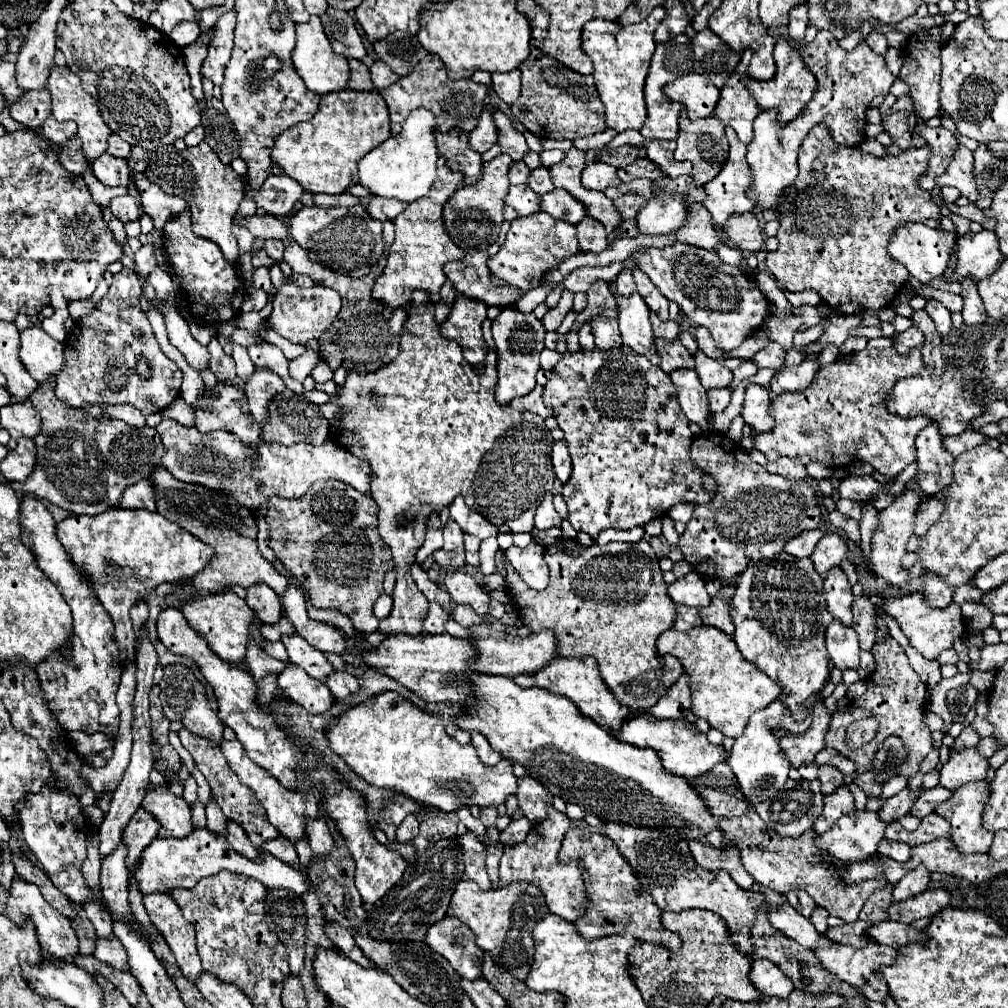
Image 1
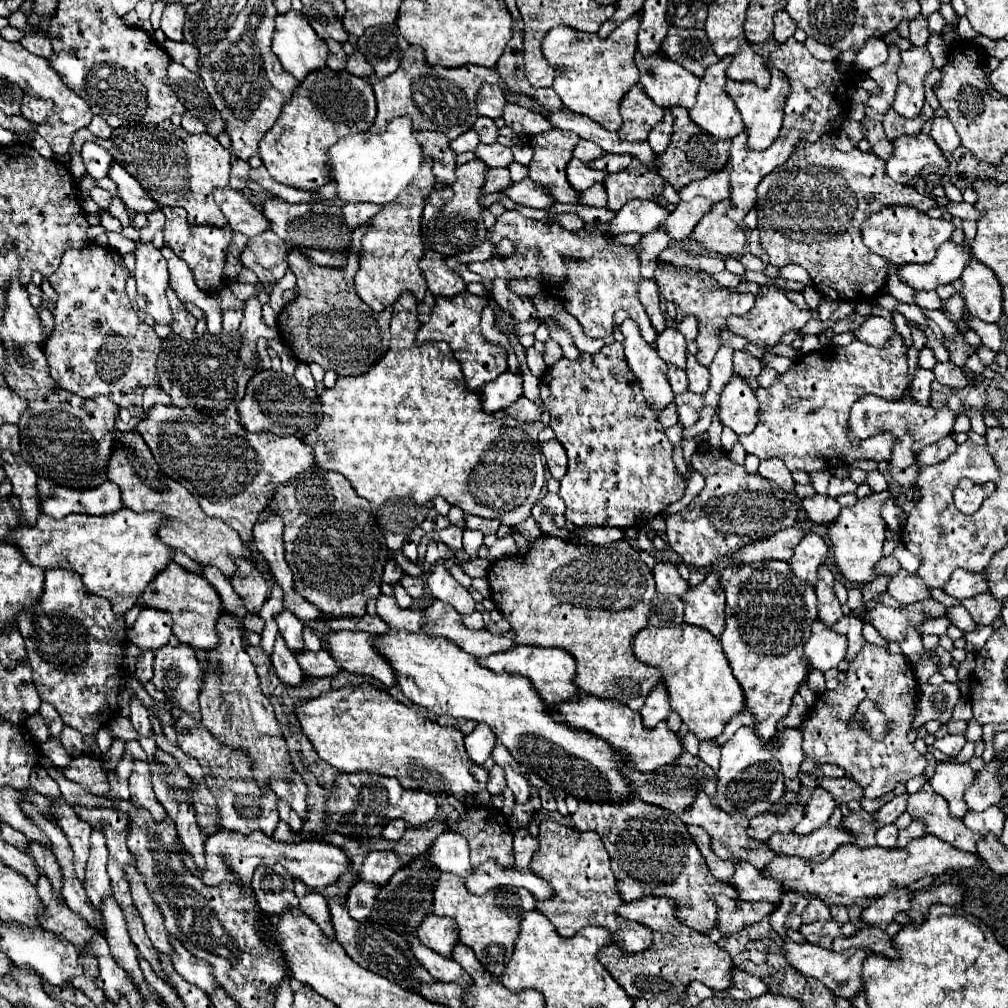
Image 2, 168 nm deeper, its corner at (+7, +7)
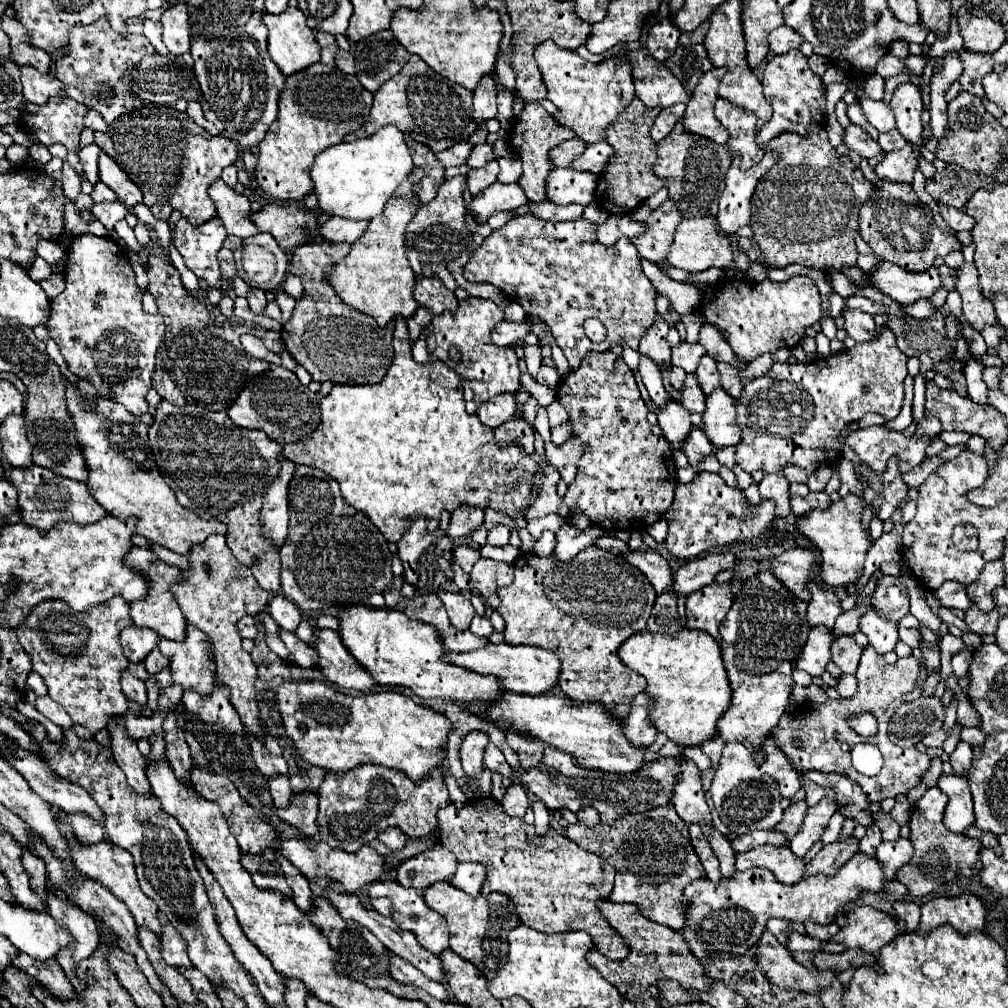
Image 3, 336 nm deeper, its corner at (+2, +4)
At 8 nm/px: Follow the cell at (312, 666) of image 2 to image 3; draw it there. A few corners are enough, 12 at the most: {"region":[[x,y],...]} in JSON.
{"region":[[295,633],[279,637],[299,667],[313,669],[317,653]]}

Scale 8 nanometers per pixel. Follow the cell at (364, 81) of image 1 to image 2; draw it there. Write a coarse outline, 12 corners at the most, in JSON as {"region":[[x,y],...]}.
{"region":[[326,40],[330,48],[328,68],[344,70],[348,58],[342,44]]}

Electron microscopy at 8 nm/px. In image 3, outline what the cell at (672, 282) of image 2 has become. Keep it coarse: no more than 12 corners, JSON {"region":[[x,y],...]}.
{"region":[[705,355],[697,367],[701,391],[719,389],[717,363]]}

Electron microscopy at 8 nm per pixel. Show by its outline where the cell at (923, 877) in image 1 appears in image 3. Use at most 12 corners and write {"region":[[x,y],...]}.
{"region":[[865,905],[847,911],[831,941],[877,955],[899,925]]}

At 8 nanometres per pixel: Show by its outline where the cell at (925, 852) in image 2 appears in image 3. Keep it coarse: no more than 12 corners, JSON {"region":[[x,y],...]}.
{"region":[[881,863],[777,883],[767,869],[683,889],[681,935],[699,961],[741,957],[767,919],[829,925]]}

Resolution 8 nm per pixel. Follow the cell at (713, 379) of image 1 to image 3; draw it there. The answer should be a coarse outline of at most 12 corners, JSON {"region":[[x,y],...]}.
{"region":[[697,375],[685,379],[675,399],[689,413],[705,411],[705,395]]}

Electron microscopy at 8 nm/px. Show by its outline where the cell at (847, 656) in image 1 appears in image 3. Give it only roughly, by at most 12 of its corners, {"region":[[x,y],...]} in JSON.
{"region":[[809,631],[795,667],[811,677],[831,661],[831,631]]}

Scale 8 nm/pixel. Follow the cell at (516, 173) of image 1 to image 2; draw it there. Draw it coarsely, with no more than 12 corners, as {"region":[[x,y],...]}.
{"region":[[478,144],[474,152],[490,168],[508,168],[512,150],[502,144]]}

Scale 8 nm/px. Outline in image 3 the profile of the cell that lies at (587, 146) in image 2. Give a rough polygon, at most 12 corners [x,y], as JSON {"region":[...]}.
{"region":[[569,139],[553,153],[549,161],[553,167],[571,165],[581,155],[585,143],[579,139]]}

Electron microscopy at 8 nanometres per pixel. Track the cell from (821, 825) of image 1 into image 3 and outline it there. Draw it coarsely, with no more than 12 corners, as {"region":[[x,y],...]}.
{"region":[[829,797],[807,809],[791,851],[803,857],[821,839],[837,805]]}

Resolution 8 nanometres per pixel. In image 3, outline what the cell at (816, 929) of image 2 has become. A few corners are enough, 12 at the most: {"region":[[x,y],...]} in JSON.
{"region":[[791,933],[785,947],[809,953],[841,953],[845,945]]}

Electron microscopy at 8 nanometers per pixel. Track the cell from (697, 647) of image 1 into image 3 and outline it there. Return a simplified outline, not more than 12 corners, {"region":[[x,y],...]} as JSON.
{"region":[[641,631],[617,651],[649,717],[701,745],[731,701],[709,633]]}

